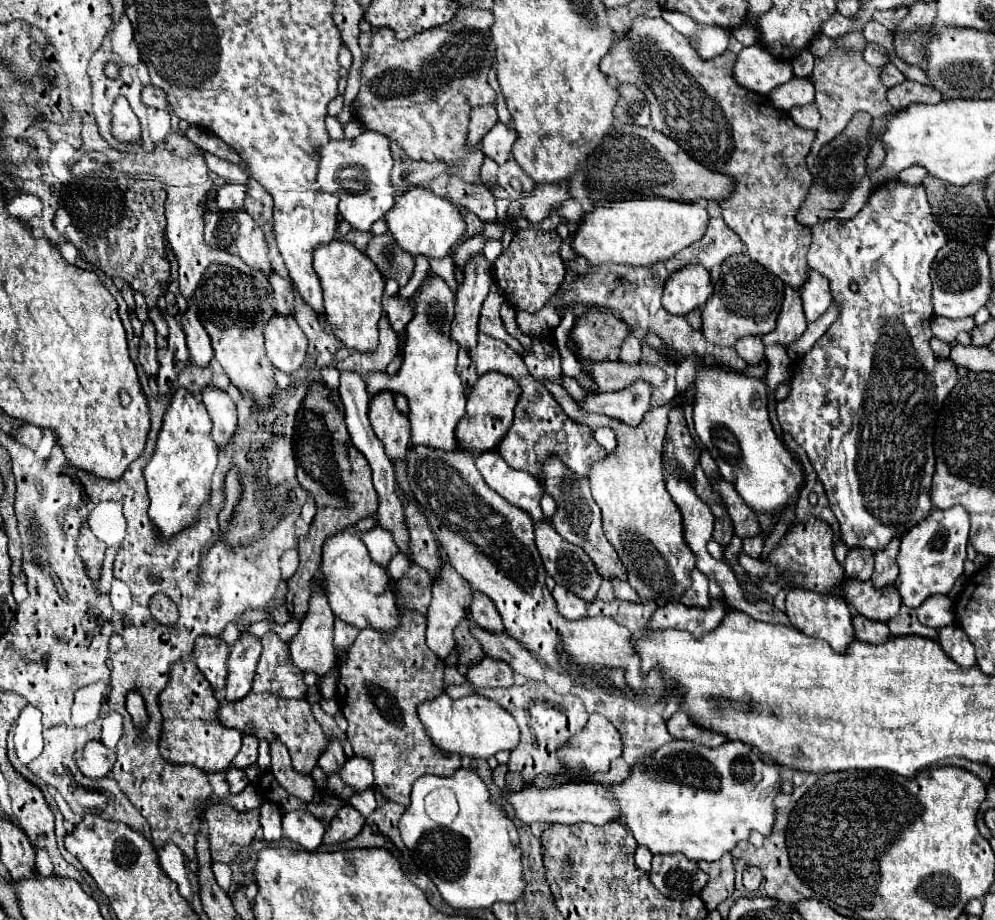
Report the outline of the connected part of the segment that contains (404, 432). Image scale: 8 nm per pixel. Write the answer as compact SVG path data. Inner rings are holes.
M389 391L377 393L369 403L369 421L375 435L381 439L389 459L405 461L409 449L409 419L395 407L395 397Z

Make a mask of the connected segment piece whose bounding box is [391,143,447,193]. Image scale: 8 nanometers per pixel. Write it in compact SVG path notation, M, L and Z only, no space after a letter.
M391 143L391 151L393 151L393 159L395 159L395 165L391 171L391 181L399 193L409 189L411 185L423 185L425 181L447 173L445 163L413 161L411 157L405 155L405 151L397 143Z

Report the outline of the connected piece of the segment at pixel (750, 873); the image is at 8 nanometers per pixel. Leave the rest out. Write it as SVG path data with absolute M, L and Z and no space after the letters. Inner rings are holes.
M745 867L743 871L743 885L747 891L757 891L763 881L763 873L759 867Z

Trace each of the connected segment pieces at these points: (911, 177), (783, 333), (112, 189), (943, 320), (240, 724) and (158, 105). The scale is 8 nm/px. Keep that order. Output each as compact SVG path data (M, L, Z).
M911 165L909 169L905 169L905 171L899 173L899 181L905 181L909 185L919 185L925 175L927 173L925 173L925 169L921 169L921 165Z
M785 287L785 301L777 319L777 327L773 333L767 333L763 339L765 345L773 345L773 343L781 343L781 345L789 345L793 343L807 327L807 319L803 315L803 305L801 305L801 297L795 289Z
M107 163L89 175L73 175L59 193L59 209L55 213L57 231L71 241L79 255L91 265L103 269L111 277L125 279L135 291L141 291L147 307L157 303L169 281L169 261L163 247L165 231L165 199L163 183L153 179L135 179L113 171Z
M933 317L931 321L931 331L937 339L945 341L945 343L955 343L957 335L961 331L969 331L975 327L975 319L967 317L967 319L947 319L947 317Z
M251 691L241 701L221 701L217 717L219 717L221 725L237 729L241 733L249 733L249 735L255 735L255 737L267 739L267 741L281 739L289 749L293 767L301 773L311 773L311 769L317 765L319 755L327 747L327 737L323 735L319 723L315 721L315 717L311 713L311 707L305 699L283 699L283 697L271 695L271 693L253 693Z
M147 85L143 87L141 91L141 101L149 107L155 107L155 109L165 109L167 107L167 97L161 89L157 89L155 85Z

